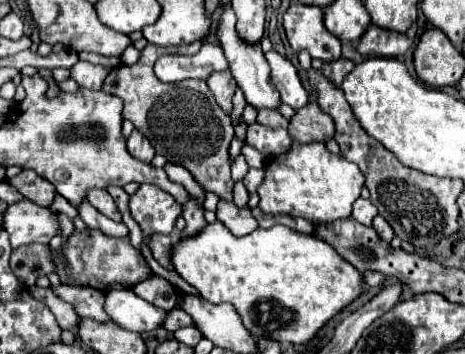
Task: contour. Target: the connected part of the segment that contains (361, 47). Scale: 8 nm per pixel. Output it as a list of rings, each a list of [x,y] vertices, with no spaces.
[[[368,25],[366,33],[360,37],[356,51],[366,57],[398,57],[410,49],[412,41],[406,35],[396,35],[394,31],[384,31],[376,25]]]

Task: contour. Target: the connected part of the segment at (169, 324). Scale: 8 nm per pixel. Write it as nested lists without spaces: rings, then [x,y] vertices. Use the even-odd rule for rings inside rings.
[[[172,309],[172,311],[168,311],[168,317],[166,317],[162,327],[168,329],[168,331],[176,331],[176,329],[188,327],[188,325],[194,325],[192,317],[186,311],[182,311],[182,309]]]

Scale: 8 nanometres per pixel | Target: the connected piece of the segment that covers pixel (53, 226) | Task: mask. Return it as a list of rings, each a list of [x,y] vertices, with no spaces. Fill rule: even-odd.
[[[22,199],[10,205],[4,213],[4,229],[10,235],[12,247],[30,243],[50,243],[52,237],[60,235],[58,213],[50,207],[40,207],[30,199]]]

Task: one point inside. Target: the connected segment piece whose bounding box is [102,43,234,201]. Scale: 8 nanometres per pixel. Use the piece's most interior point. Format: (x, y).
(182, 121)

